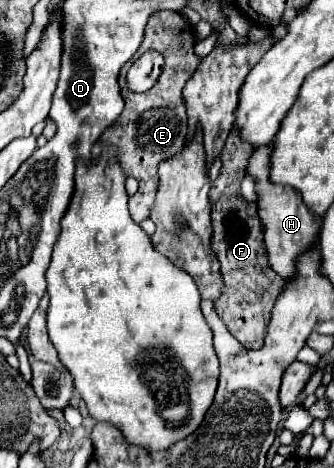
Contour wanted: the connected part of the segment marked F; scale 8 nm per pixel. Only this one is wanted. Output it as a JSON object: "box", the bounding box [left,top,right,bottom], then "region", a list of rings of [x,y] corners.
{"box":[210,130,284,350],"region":[[[230,130],[228,140],[222,150],[222,172],[212,182],[210,204],[212,204],[212,222],[214,222],[214,240],[212,250],[220,256],[224,292],[214,302],[216,314],[224,320],[228,332],[248,350],[262,348],[266,338],[266,326],[270,322],[272,308],[284,286],[282,278],[270,270],[266,258],[266,244],[262,236],[262,226],[256,214],[256,206],[248,204],[240,194],[240,182],[246,174],[246,164],[250,156],[250,146],[238,138],[238,130]]]}

